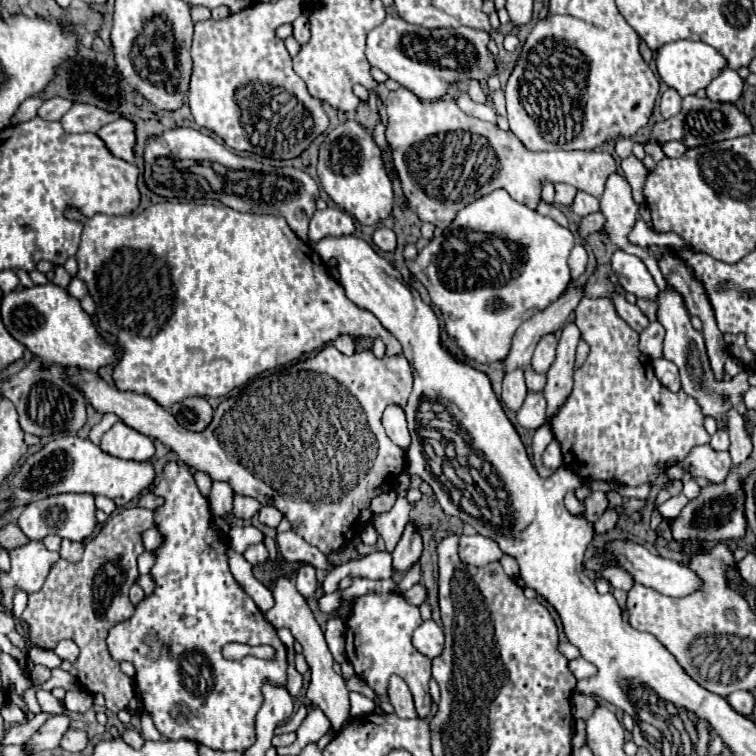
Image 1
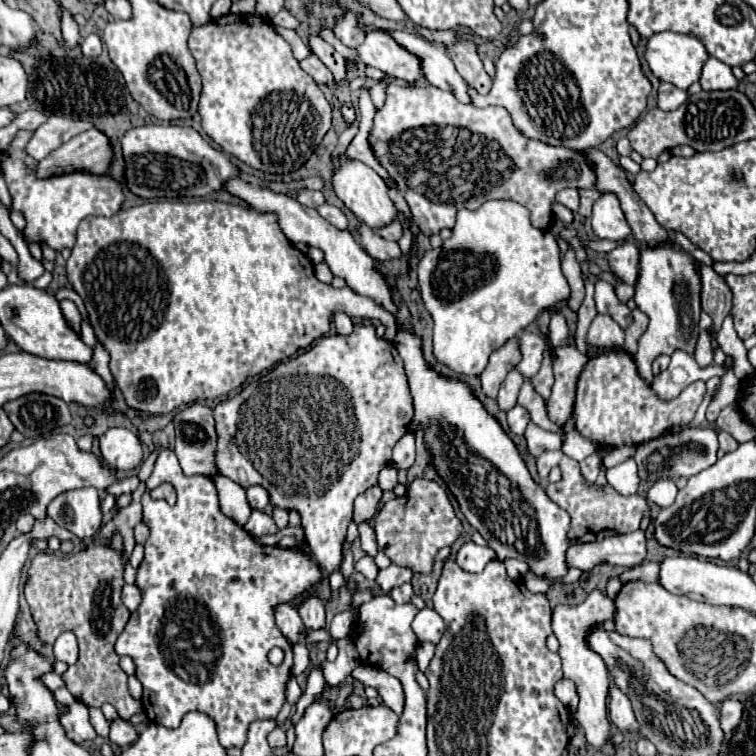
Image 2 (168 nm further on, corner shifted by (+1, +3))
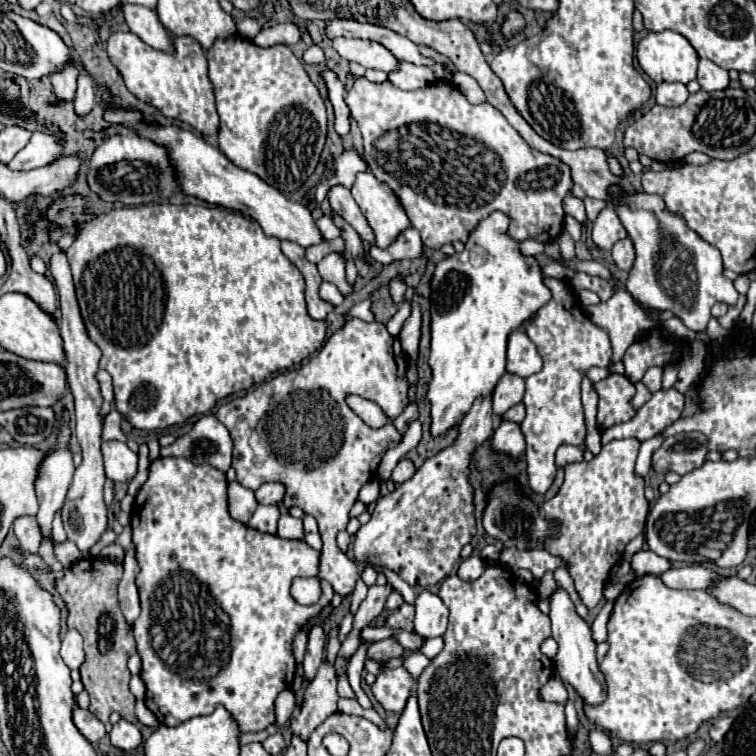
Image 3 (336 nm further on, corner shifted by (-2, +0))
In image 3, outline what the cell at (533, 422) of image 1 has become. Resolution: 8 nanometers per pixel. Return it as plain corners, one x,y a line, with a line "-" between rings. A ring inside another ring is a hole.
502,421
502,425
492,435
492,447
502,453
510,453
512,457
518,457
524,453
526,441
524,433
518,423
514,421

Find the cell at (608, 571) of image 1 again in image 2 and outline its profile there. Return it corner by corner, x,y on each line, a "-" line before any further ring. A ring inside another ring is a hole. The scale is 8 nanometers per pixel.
645,562
637,568
627,568
621,574
621,582
631,582
631,580
643,580
643,582
659,582
659,562

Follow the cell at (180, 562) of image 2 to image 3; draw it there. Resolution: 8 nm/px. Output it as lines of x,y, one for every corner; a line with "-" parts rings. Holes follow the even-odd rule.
158,457
150,465
150,475
148,481
142,485
140,493
136,495
134,509
132,509
132,539
136,545
136,559
140,565
140,573
136,577
136,585
140,591
140,603
142,603
142,613
134,621
134,639
136,639
136,651
142,659
142,671
140,677
146,683
146,707
156,715
156,719
162,725
180,725
186,719
192,719
196,715
210,715
216,705
226,707
226,711
232,715
234,723
242,733
258,733
264,731
268,725
276,723
274,715
274,699
280,691
288,689
294,681
294,671
296,671
296,661
292,655
292,639
298,633
298,629
312,617
320,613
324,605
330,603
334,589
328,581
322,581
322,597
314,605
300,605
292,599
290,587
296,577
314,577
318,573
318,557
320,551
308,547
304,541
288,541
278,535
266,535
260,531
254,531
238,521
234,521
228,513
228,503
226,503
226,475
214,467
206,465
194,465
188,459
182,457

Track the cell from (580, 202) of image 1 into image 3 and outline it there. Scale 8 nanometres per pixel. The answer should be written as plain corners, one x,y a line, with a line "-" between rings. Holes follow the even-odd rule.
586,197
586,199
584,199
584,205
586,205
588,221
596,221
598,213
606,207
606,201
598,201
598,199
590,199
590,197

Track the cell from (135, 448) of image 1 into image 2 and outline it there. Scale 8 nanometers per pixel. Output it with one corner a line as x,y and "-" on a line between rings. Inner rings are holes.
111,428
101,438
101,454
105,464
117,472
133,470
141,464
143,450
139,438
125,428

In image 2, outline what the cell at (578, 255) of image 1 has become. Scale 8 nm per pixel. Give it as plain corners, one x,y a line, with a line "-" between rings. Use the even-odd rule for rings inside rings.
565,302
557,304
551,308
551,324
549,324
549,342
553,348
563,348
567,346
567,324
563,320
561,310
565,308

